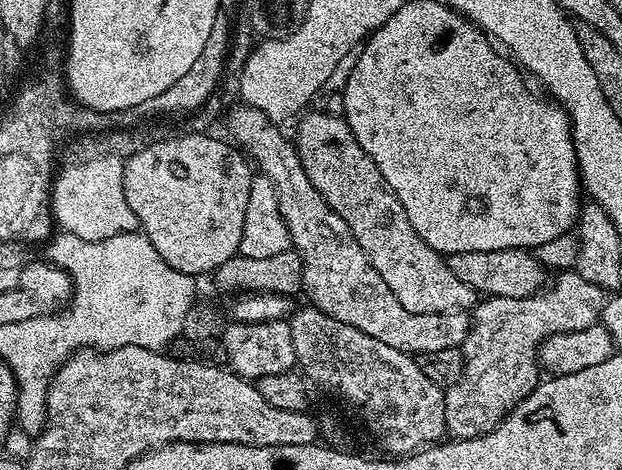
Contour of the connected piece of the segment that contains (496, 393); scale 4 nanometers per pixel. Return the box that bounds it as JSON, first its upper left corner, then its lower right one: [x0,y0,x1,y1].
[444,270,606,439]

